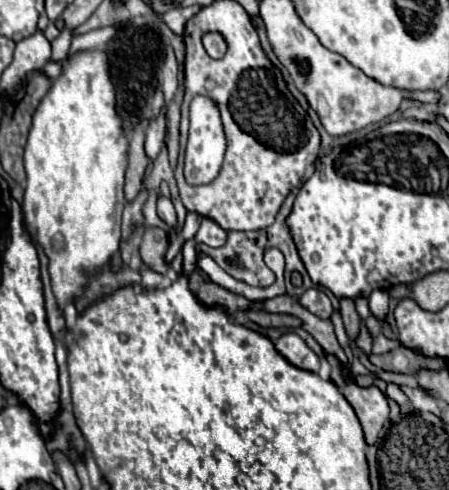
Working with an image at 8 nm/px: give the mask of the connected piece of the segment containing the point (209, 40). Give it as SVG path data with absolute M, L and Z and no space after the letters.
M218 33L204 35L202 41L204 41L204 47L206 47L208 55L214 57L214 59L220 59L222 57L222 51L226 51L226 43L224 43L224 39Z

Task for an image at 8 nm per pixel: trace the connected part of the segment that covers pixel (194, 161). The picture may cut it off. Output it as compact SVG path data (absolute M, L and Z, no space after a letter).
M206 95L194 97L190 111L190 139L186 147L186 181L190 185L206 185L214 181L216 175L220 173L224 151L226 151L226 135L216 103Z

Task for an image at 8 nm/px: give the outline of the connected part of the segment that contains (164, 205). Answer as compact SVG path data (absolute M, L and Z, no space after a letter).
M158 195L158 217L162 221L166 221L170 227L176 225L176 211L174 211L174 205L168 197L164 195Z

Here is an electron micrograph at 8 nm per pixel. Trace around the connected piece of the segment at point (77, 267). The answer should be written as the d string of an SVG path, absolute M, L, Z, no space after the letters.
M78 51L62 63L62 73L52 87L42 97L40 105L32 115L32 127L28 133L28 143L24 151L24 167L28 175L28 185L24 193L24 221L28 229L36 229L36 241L42 243L46 255L50 257L50 277L52 289L60 303L72 301L80 295L86 283L84 271L100 269L120 245L120 221L124 199L124 173L126 173L126 151L128 137L124 133L124 123L116 111L116 87L112 83L110 57L106 51Z

